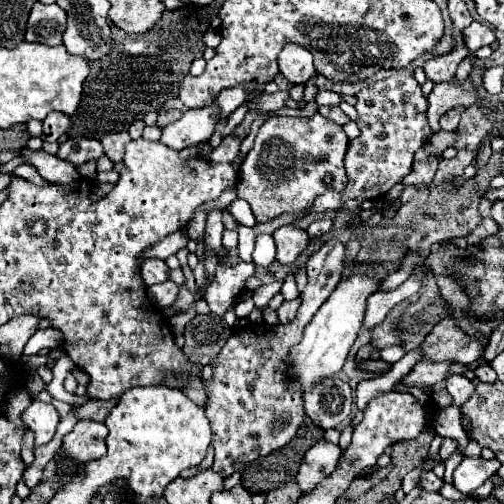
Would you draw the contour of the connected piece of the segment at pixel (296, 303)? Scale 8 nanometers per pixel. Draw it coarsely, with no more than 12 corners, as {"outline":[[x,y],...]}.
{"outline":[[300,299],[284,301],[278,309],[280,325],[296,317]]}

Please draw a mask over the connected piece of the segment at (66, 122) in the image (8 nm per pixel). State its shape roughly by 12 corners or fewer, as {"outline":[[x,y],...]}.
{"outline":[[50,113],[44,119],[42,139],[58,141],[68,131],[70,117]]}

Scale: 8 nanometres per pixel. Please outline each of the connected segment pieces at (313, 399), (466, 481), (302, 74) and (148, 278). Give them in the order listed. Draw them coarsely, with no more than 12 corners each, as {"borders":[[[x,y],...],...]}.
{"borders":[[[342,379],[306,391],[306,415],[322,429],[350,417],[352,393]],[[464,457],[454,487],[470,495],[500,469],[500,461]],[[288,43],[278,55],[280,73],[290,83],[314,75],[312,53]],[[146,259],[142,277],[146,285],[170,279],[164,259]]]}

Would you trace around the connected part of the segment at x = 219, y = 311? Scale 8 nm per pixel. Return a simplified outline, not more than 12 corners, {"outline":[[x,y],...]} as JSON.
{"outline":[[254,263],[216,267],[204,299],[224,315],[238,301]]}

